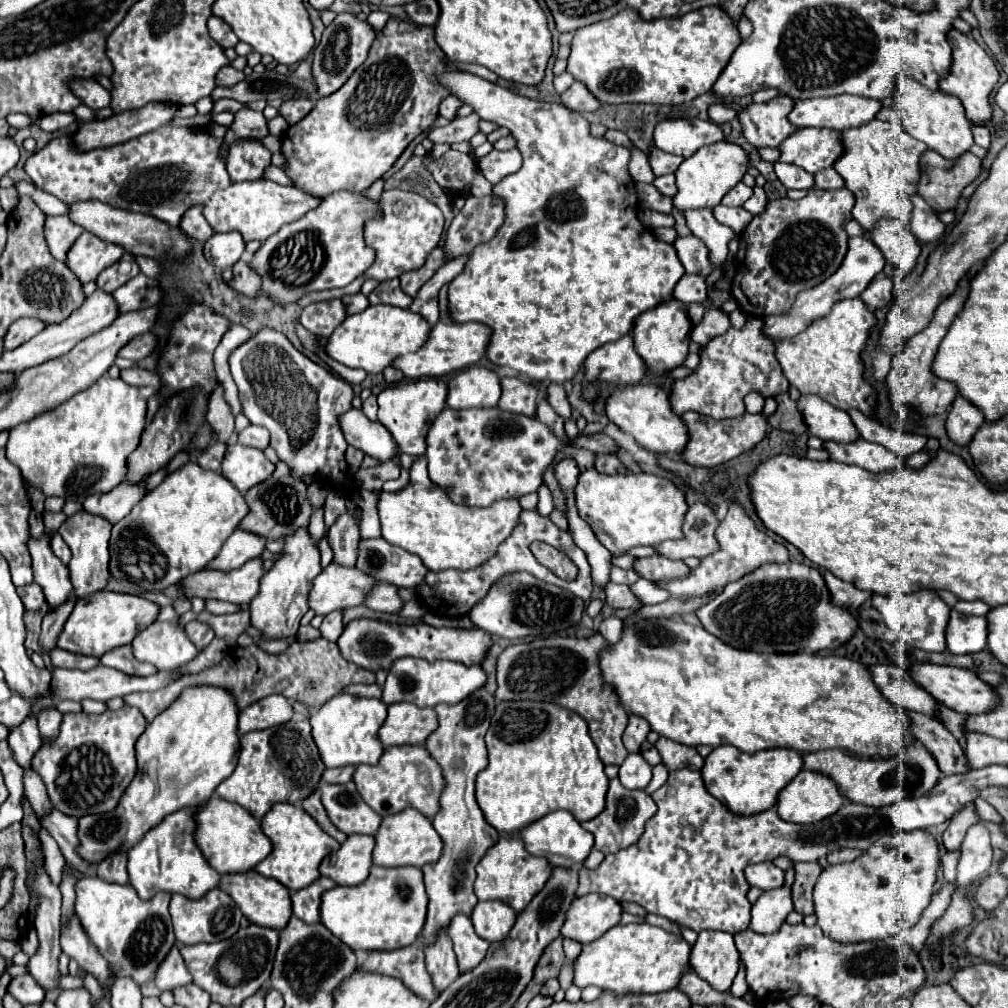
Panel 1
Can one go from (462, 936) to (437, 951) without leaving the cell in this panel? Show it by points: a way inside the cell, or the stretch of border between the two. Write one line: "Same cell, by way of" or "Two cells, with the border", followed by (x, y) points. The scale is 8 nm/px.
Two cells, with the border (448, 928), (449, 935), (452, 939), (453, 949), (455, 950), (455, 955), (457, 956), (460, 973)

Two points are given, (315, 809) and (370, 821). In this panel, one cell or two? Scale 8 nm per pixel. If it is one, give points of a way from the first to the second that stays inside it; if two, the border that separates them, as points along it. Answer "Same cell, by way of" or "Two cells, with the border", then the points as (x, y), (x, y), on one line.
Two cells, with the border (319, 787), (320, 800), (327, 812), (327, 817), (329, 817), (339, 831), (346, 833), (348, 836)

